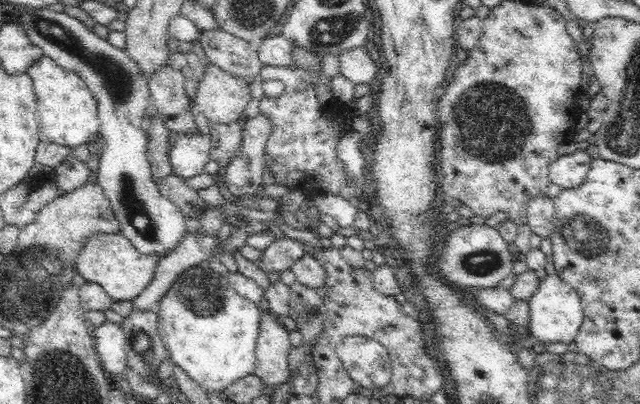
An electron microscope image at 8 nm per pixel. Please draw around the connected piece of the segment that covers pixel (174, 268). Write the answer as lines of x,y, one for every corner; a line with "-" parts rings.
187,236
182,238
167,254
158,259
153,281
141,295
133,300
137,309
158,309
159,302
167,294
175,280
189,267
197,266
195,262
205,260
211,254
213,244
223,244
207,236

